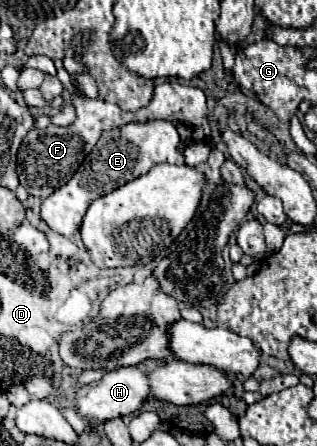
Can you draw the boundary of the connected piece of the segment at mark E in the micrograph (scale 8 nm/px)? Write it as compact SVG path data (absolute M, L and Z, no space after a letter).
M166 120L130 122L130 124L114 128L114 130L104 130L102 138L96 142L94 150L84 158L84 162L76 170L76 174L62 188L58 188L52 196L48 196L42 202L40 216L54 232L58 232L62 236L72 236L80 228L88 206L96 198L146 174L152 166L156 166L160 162L184 164L182 140L172 122L166 122Z

